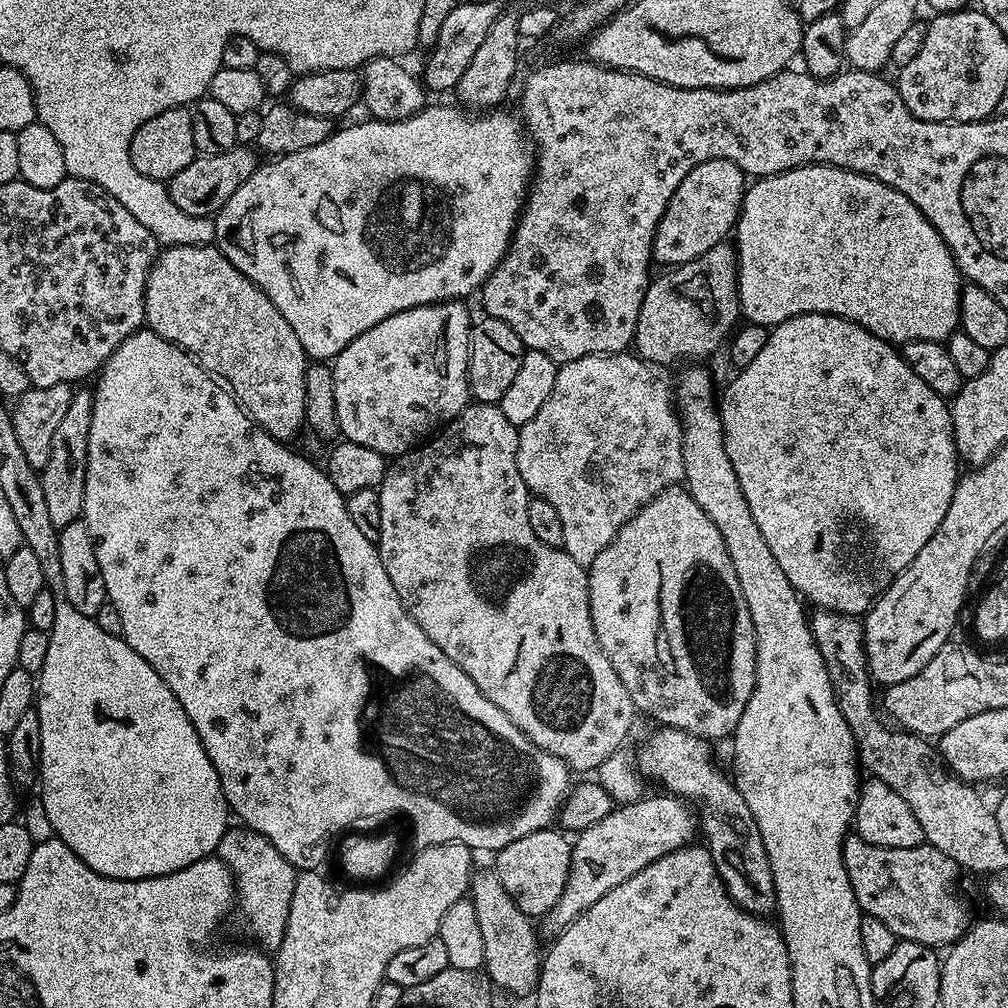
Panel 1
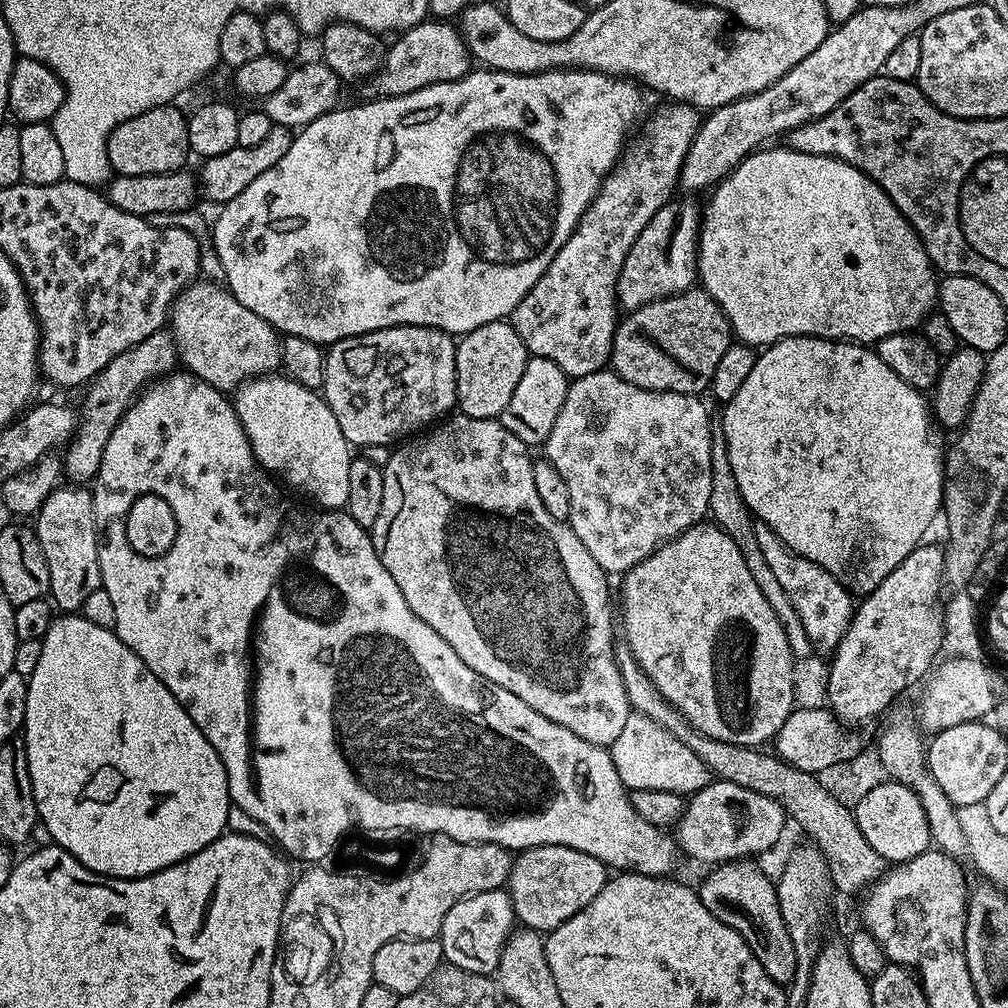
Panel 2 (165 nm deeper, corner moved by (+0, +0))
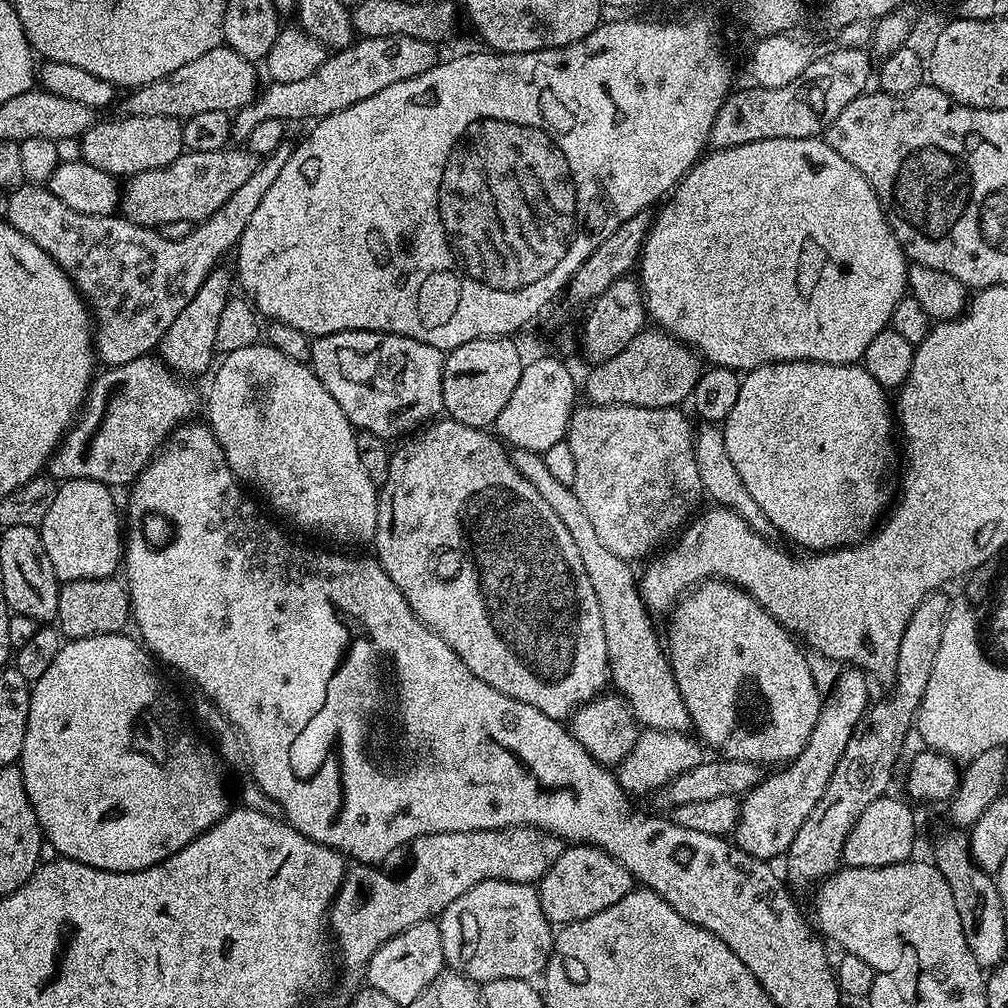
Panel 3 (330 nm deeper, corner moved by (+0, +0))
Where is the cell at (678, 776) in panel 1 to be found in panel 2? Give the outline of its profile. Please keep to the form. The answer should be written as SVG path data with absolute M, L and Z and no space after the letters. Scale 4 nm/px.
M755 859L729 860L711 869L712 872L701 884L698 884L700 901L714 918L726 922L750 946L754 958L762 962L762 970L770 974L775 984L787 986L792 983L796 959L794 944L790 942L790 934L786 934L786 922L782 922L782 912L776 897L776 885L773 877L768 877L756 865Z

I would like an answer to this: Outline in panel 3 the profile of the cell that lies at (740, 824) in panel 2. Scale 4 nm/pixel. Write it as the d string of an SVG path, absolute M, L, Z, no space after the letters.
M855 666L841 671L831 692L823 697L814 734L810 734L802 754L773 771L776 772L773 776L772 773L765 775L762 783L740 800L740 817L734 833L736 847L769 862L775 861L775 856L783 857L787 853L790 842L794 842L794 834L798 834L802 822L810 818L810 810L818 806L818 798L822 798L826 782L830 782L830 774L834 774L834 766L838 766L842 750L846 750L846 742L850 742L860 719L870 707L868 683L869 677Z

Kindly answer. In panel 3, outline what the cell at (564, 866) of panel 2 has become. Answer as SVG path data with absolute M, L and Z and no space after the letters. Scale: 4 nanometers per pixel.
M577 843L565 847L558 862L554 862L554 866L550 866L550 870L546 870L538 882L542 914L546 914L548 923L553 926L573 924L582 918L590 918L590 914L598 914L598 910L606 910L606 906L622 902L622 898L626 898L633 887L634 881L626 866L622 866L600 848Z

